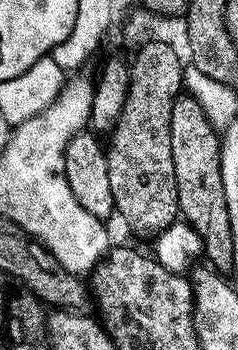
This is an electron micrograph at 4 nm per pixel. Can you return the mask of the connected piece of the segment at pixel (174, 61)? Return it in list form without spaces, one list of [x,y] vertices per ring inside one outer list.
[[[146,43],[141,49],[137,58],[132,59],[130,69],[129,89],[127,90],[126,104],[123,106],[122,113],[119,114],[118,122],[111,131],[111,135],[107,140],[107,151],[105,157],[107,158],[107,174],[111,178],[111,198],[113,199],[113,206],[116,215],[122,216],[135,231],[141,236],[149,236],[149,238],[156,237],[158,233],[164,231],[165,228],[174,224],[178,219],[179,209],[177,207],[177,187],[175,186],[175,158],[171,158],[171,110],[175,110],[175,102],[178,96],[183,92],[183,63],[181,64],[181,56],[173,48],[164,48],[161,44]]]

